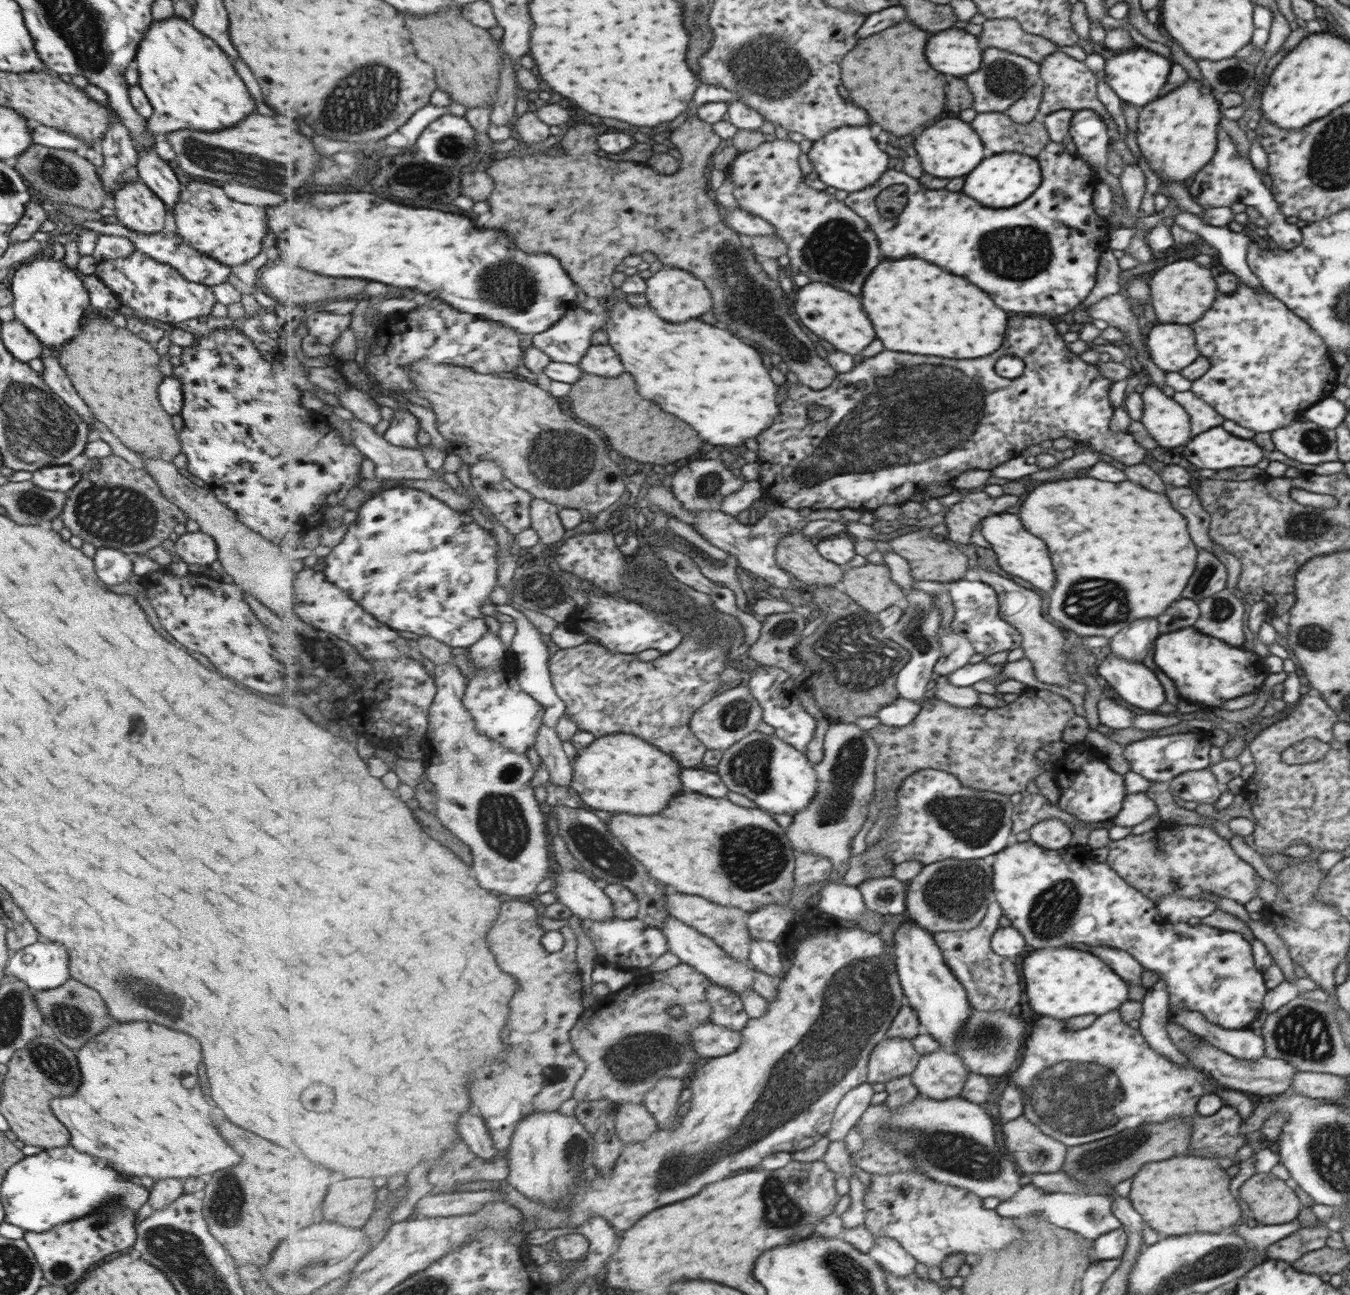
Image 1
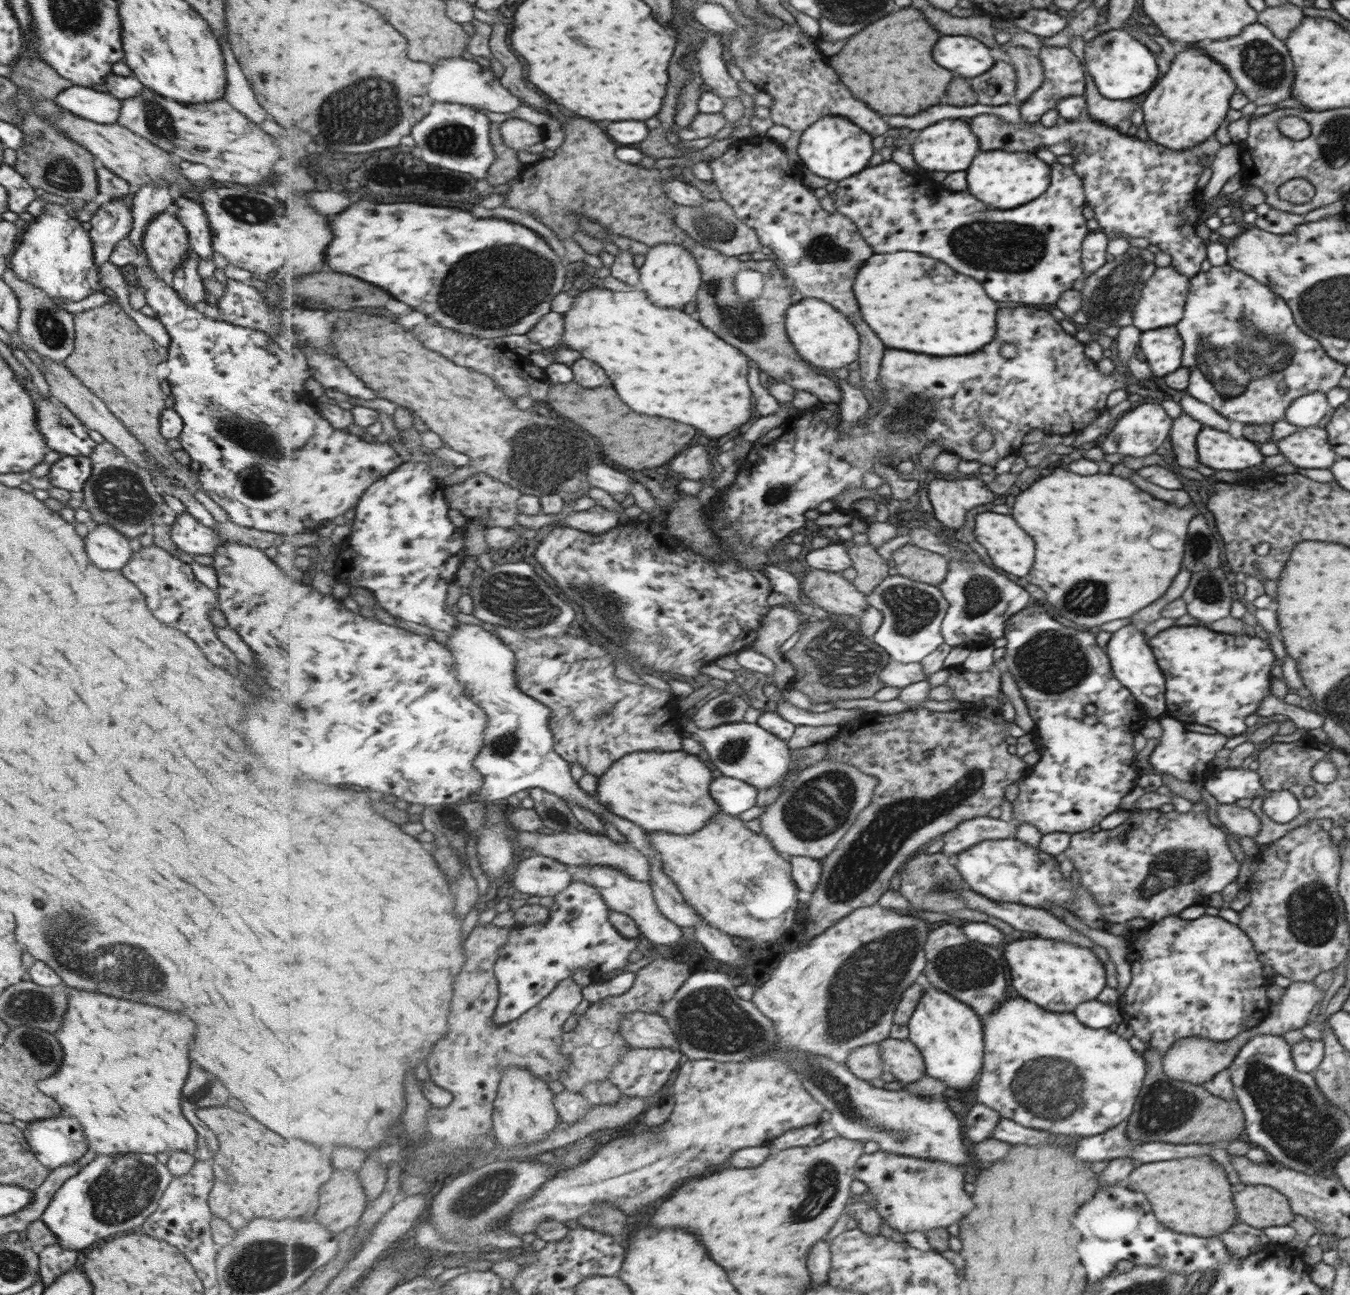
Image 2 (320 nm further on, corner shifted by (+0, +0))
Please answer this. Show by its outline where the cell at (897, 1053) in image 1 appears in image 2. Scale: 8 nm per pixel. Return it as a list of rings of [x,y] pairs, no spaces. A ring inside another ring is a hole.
[[[881,1044],[866,1045],[857,1048],[849,1056],[846,1064],[858,1077],[863,1080],[880,1078],[887,1071],[884,1059],[881,1057]]]

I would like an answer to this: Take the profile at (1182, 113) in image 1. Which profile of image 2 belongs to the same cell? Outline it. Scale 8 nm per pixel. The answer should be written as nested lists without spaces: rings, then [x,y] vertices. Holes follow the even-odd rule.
[[[1187,48],[1175,54],[1167,74],[1160,79],[1157,88],[1141,98],[1139,103],[1148,138],[1173,150],[1190,149],[1207,140],[1207,136],[1219,128],[1225,112],[1231,107],[1227,102],[1231,102],[1237,92],[1236,83],[1224,65],[1197,48]]]

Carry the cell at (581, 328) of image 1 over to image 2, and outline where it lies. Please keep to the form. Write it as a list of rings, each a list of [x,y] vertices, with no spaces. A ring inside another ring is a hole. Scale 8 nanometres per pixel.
[[[557,312],[546,313],[538,321],[537,326],[531,332],[526,333],[535,344],[542,347],[555,348],[564,344],[564,332],[567,320],[564,314]]]

